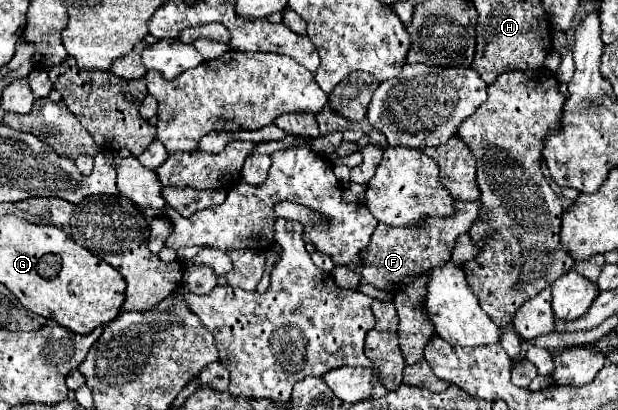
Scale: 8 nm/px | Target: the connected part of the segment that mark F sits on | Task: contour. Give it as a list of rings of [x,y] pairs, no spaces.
[[[456,201],[454,213],[450,217],[426,217],[414,227],[390,227],[378,223],[370,243],[360,253],[360,263],[348,263],[348,267],[360,275],[360,283],[368,283],[388,295],[400,293],[412,279],[428,273],[434,267],[442,267],[450,261],[452,247],[458,235],[466,233],[470,225],[478,219],[478,203]]]

